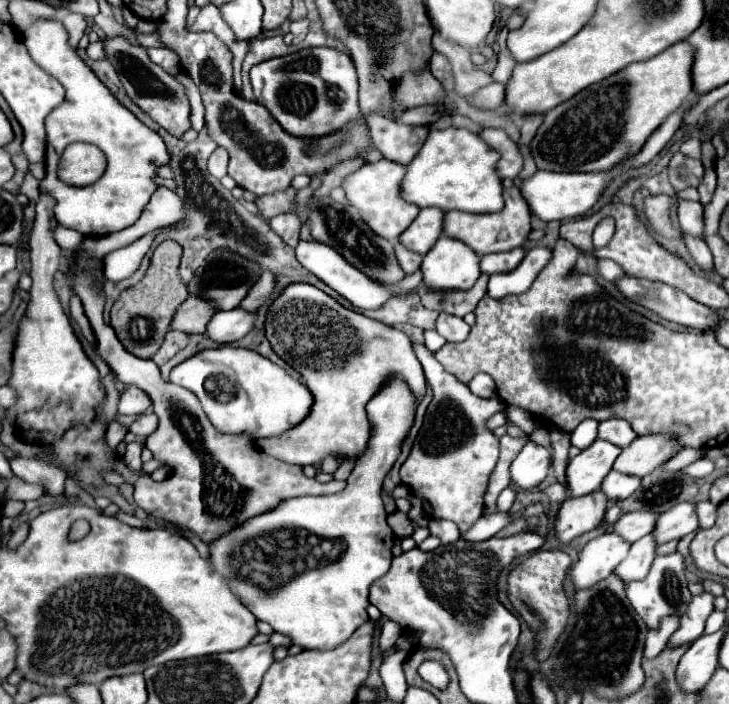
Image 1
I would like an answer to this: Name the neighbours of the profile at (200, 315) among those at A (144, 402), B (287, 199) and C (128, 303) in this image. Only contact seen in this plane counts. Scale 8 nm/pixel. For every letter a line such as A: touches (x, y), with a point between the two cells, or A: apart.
A: apart
B: apart
C: touches (176, 311)

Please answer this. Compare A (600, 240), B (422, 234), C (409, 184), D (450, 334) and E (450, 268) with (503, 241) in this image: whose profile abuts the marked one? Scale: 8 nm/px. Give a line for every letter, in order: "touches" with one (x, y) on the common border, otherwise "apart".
A: apart
B: touches (443, 223)
C: touches (483, 212)
D: apart
E: touches (463, 243)

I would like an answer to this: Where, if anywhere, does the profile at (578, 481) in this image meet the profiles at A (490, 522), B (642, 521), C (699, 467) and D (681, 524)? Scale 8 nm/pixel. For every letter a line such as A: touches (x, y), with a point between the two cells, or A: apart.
A: apart
B: apart
C: apart
D: apart

